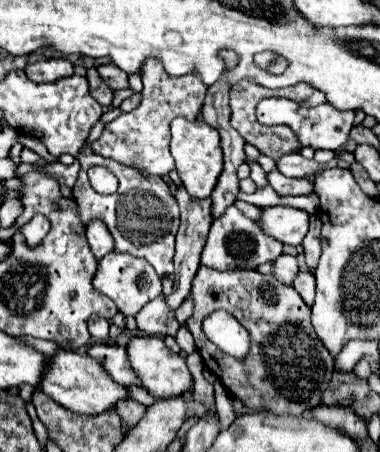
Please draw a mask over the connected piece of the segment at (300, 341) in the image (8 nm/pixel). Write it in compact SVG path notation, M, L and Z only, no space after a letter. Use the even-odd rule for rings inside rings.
M200 266L192 280L190 294L194 298L194 314L186 320L186 328L194 336L204 368L212 370L232 392L232 396L240 398L252 410L268 410L274 414L302 416L306 410L320 406L322 394L332 380L334 356L330 356L318 340L310 324L310 308L292 286L280 284L274 274L264 276L256 270L218 272ZM218 308L234 314L234 318L250 332L252 348L242 362L228 358L218 348L210 350L212 342L208 342L202 332L202 320L208 312ZM240 366L242 370L238 370Z

